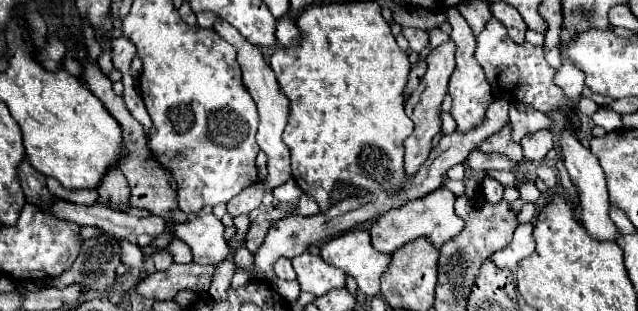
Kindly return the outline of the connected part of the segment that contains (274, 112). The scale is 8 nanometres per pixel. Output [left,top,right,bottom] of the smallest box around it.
[212,19,292,217]

